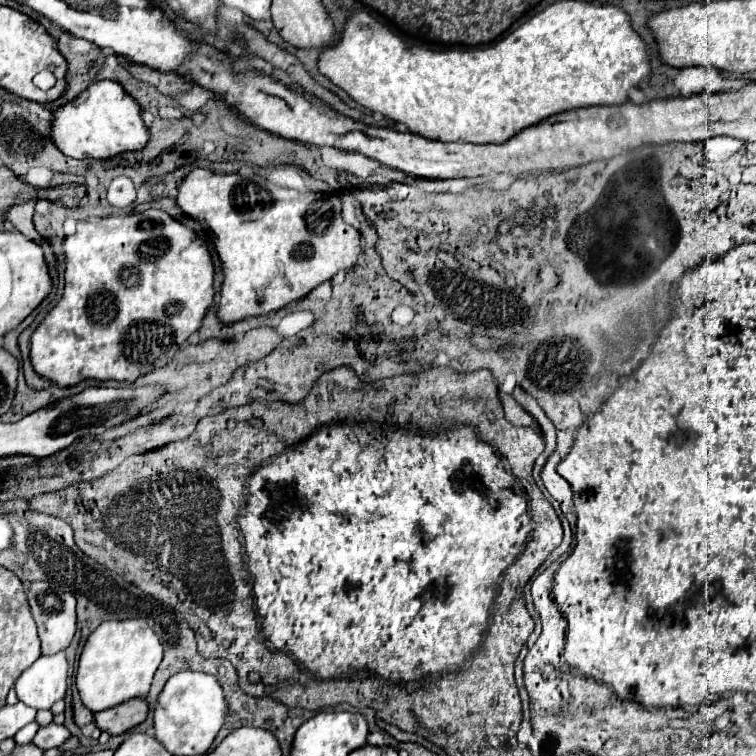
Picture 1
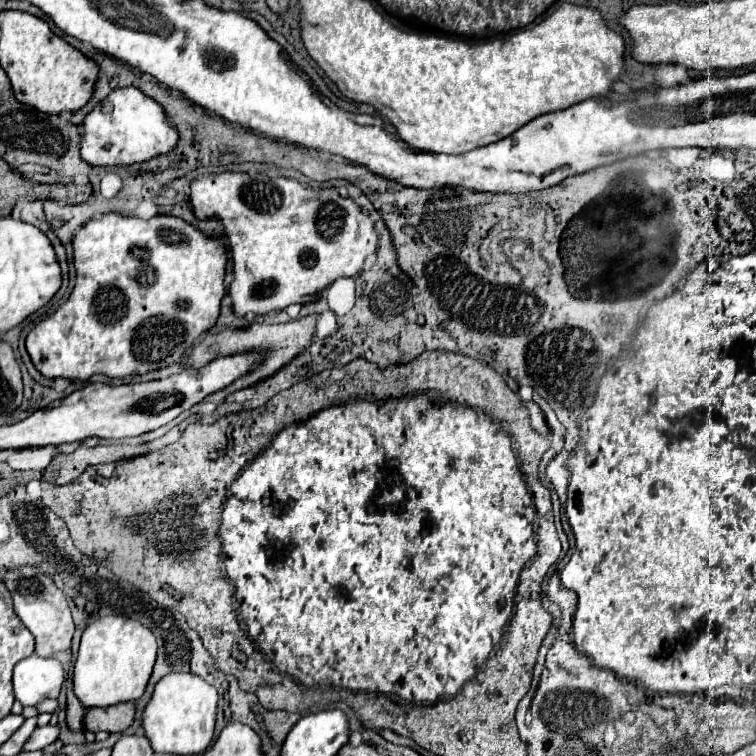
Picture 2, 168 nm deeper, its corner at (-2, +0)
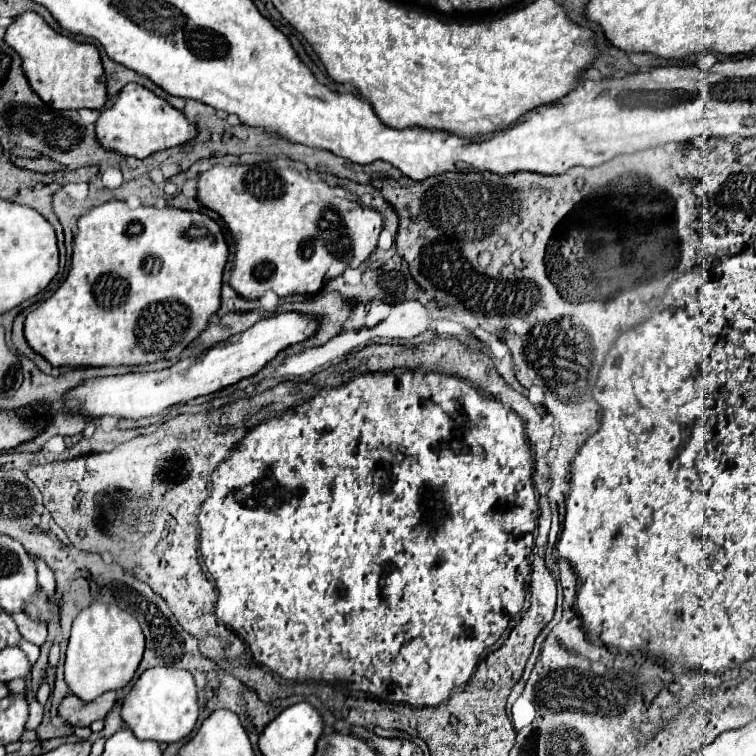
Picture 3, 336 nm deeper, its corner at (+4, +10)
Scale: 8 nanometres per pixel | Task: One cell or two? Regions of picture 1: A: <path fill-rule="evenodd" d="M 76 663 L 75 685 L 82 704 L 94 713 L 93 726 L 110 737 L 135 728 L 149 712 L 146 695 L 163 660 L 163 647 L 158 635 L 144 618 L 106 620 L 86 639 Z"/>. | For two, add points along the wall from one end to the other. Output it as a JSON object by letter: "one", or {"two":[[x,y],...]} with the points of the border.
{"A":{"two":[[144,699],[128,699],[125,702],[94,713]]}}

